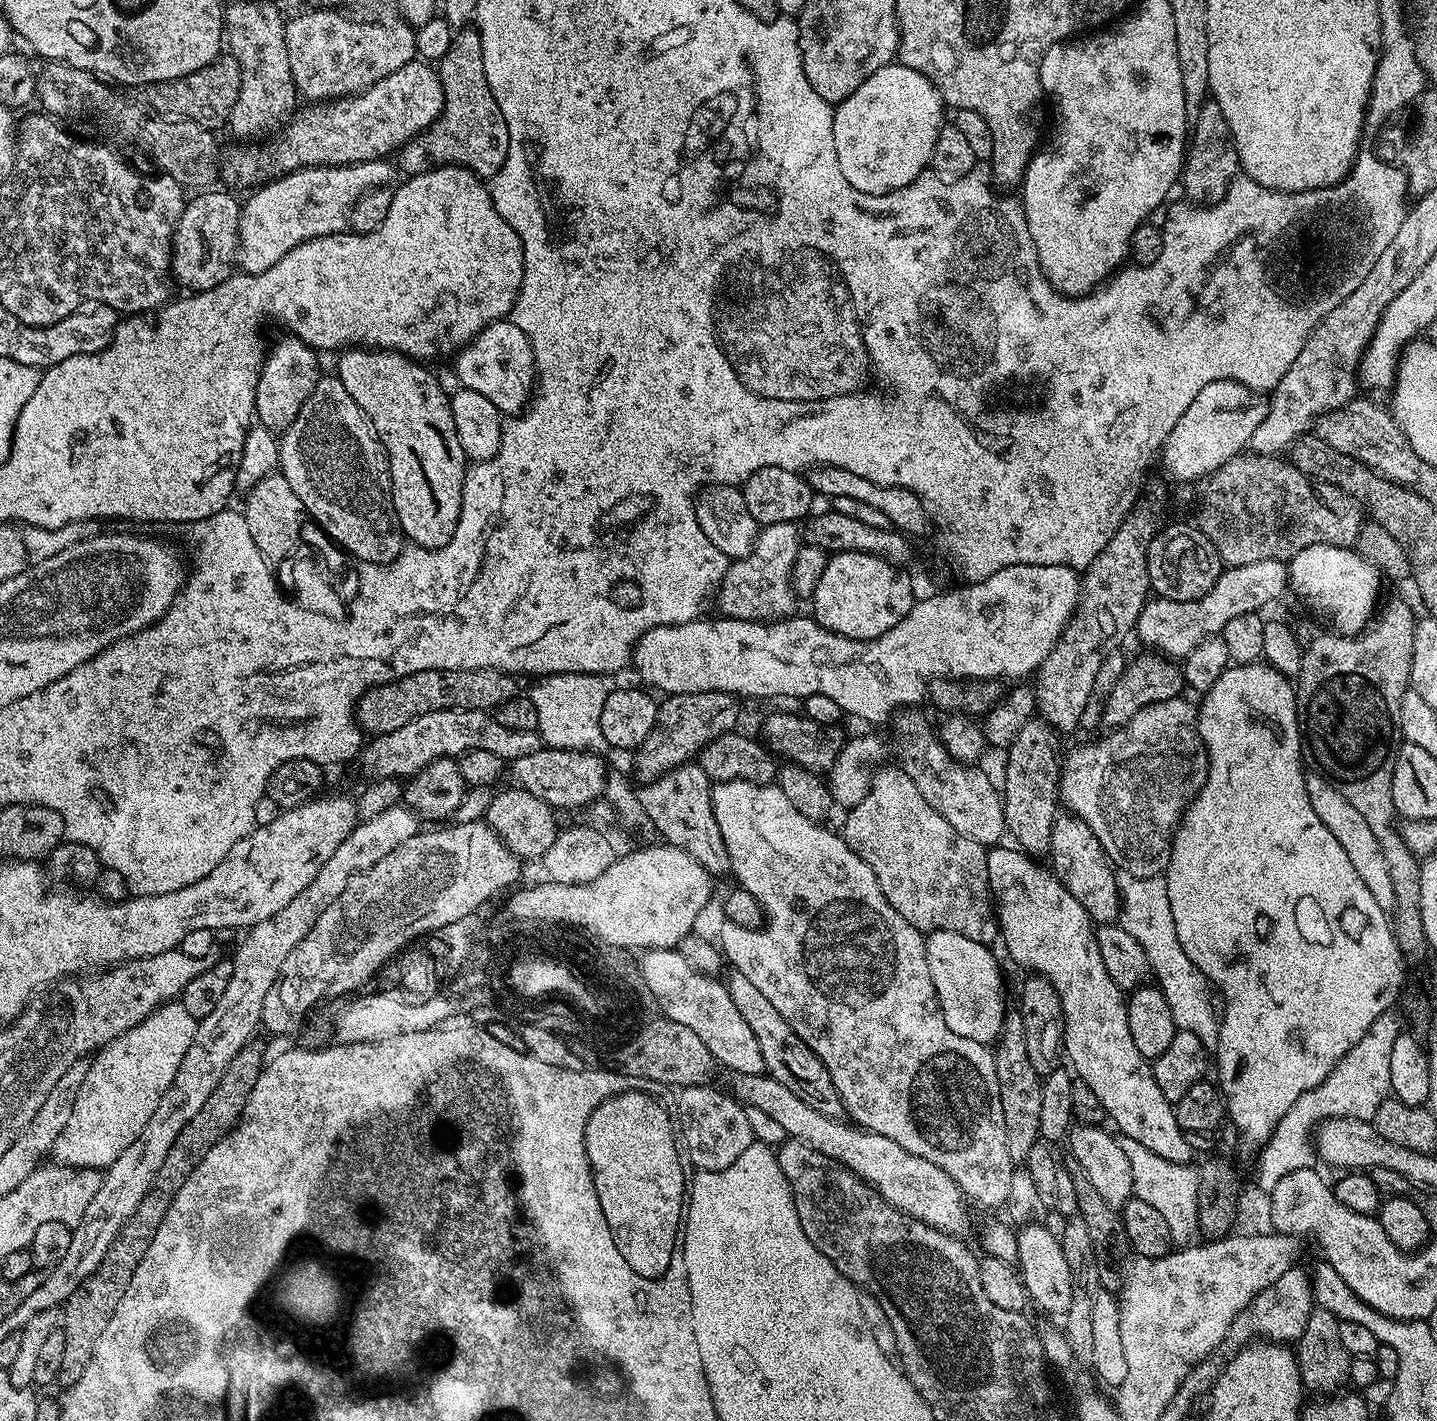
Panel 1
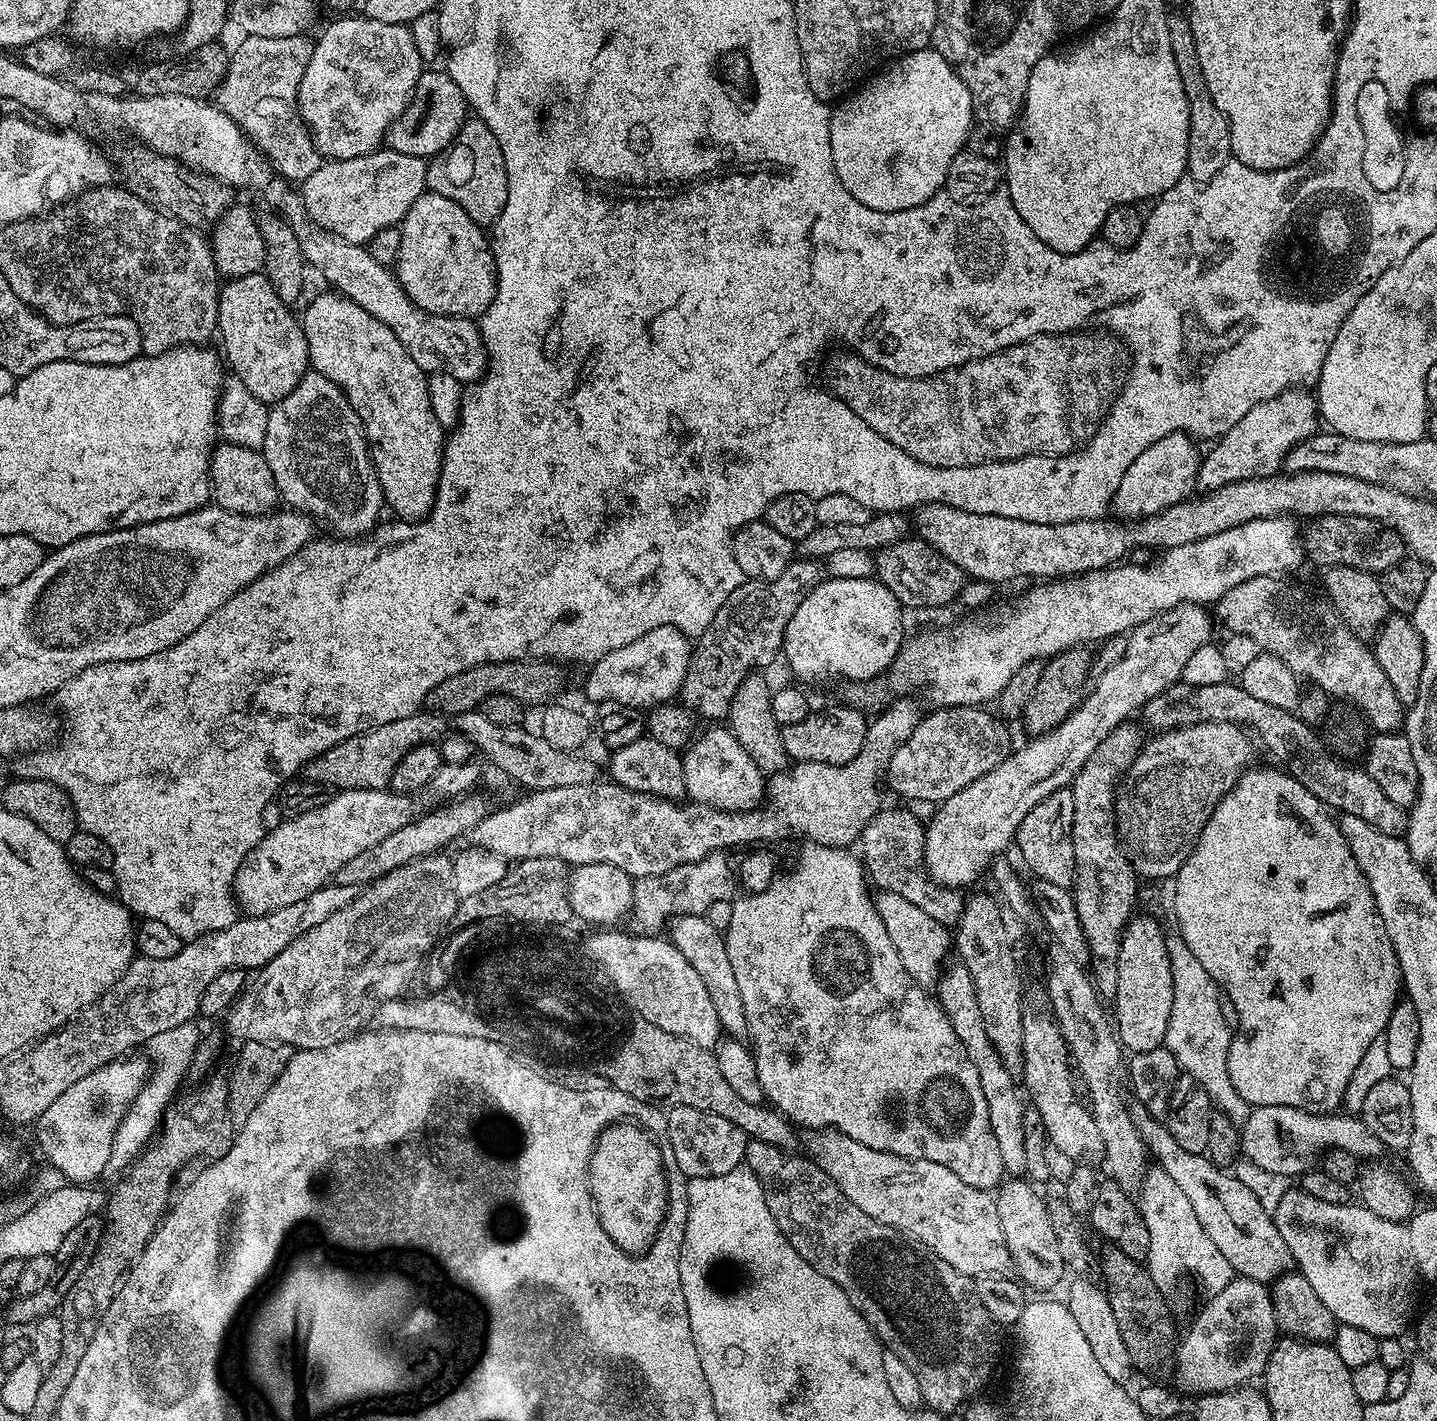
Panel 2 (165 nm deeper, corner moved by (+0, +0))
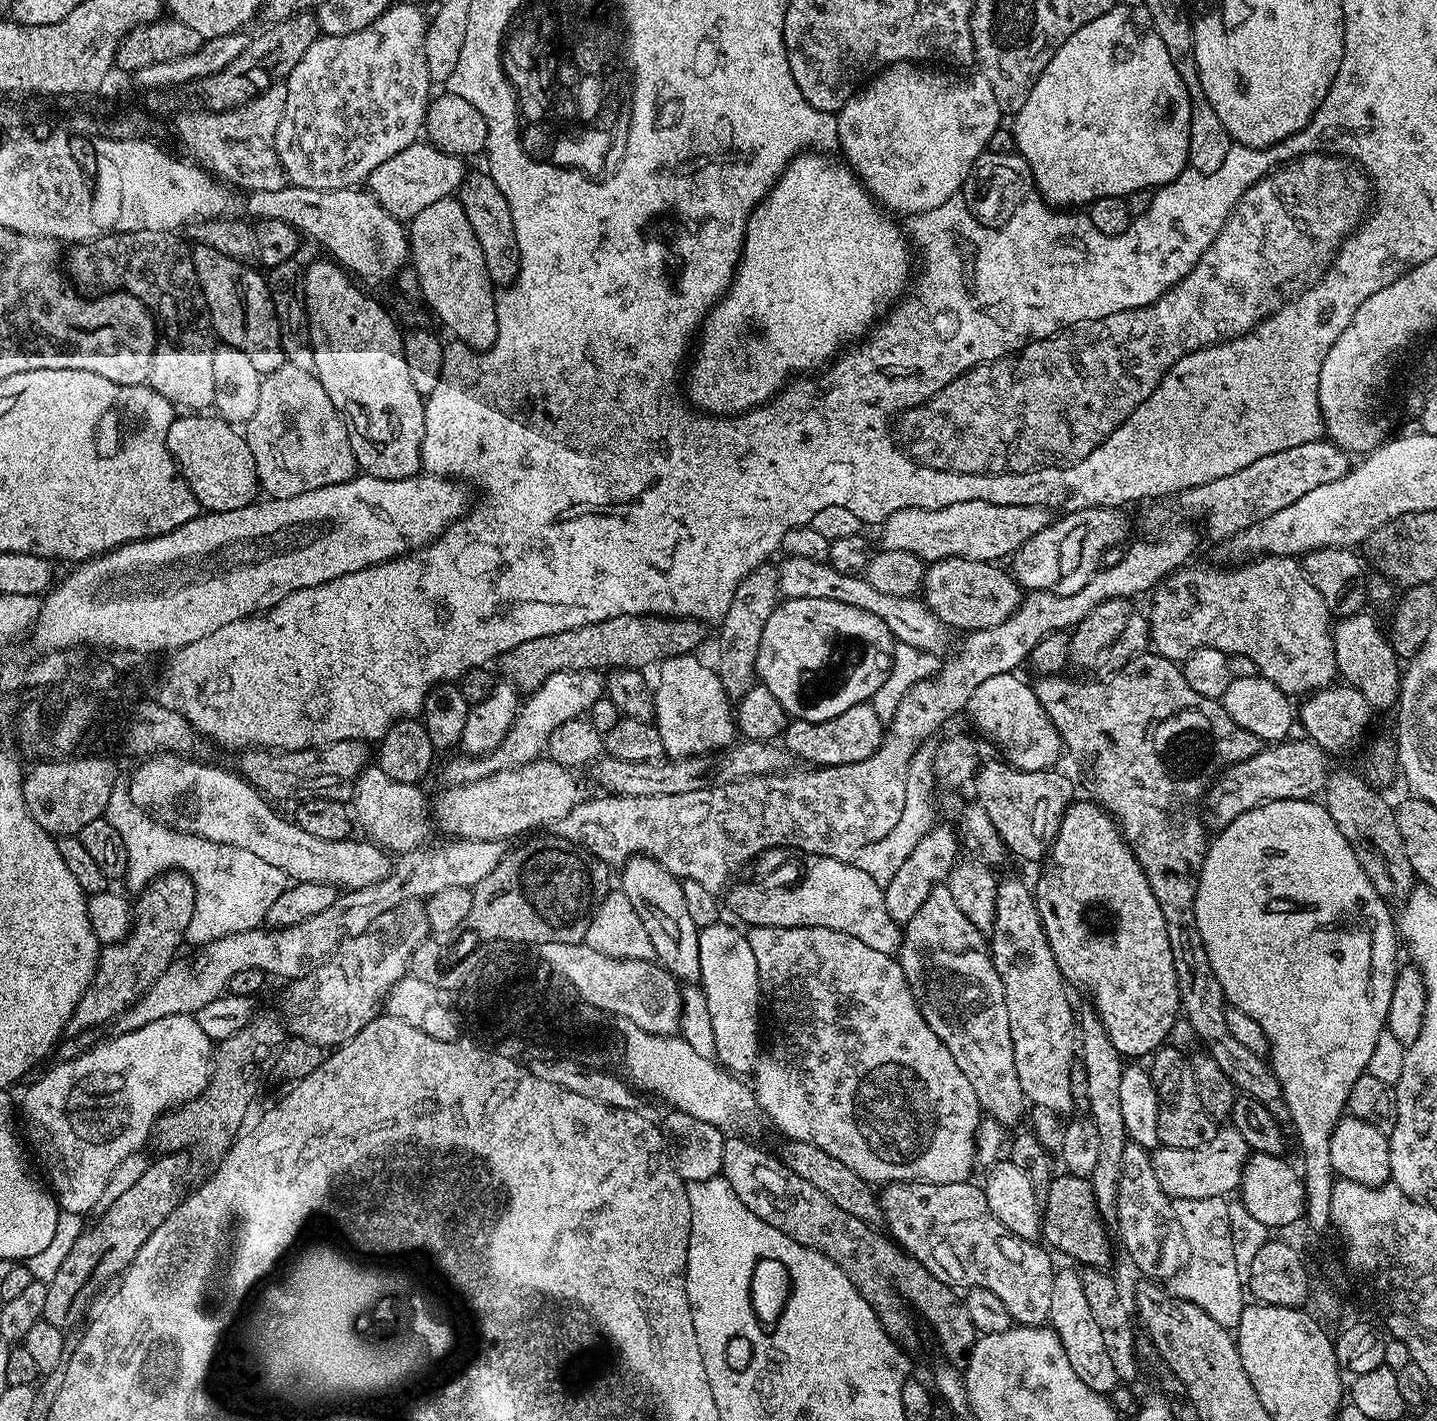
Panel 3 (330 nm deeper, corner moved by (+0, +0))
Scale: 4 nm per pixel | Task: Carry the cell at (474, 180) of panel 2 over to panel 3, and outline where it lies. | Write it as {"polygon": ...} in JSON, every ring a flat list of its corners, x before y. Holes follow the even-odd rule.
{"polygon":[[480,170,465,175,460,186,458,199,462,210,466,210,466,218,470,218,470,226,474,226,474,238,478,238,478,246,482,246,482,258,486,258,486,274,497,289,503,290,516,283,520,269,518,254,518,234,514,234,514,218,510,218,510,206,492,181,487,171]]}

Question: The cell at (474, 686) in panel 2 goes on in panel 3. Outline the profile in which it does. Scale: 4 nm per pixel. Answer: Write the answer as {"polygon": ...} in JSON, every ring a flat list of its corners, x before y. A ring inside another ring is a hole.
{"polygon":[[619,616,602,622,587,624,574,630,562,630,562,634,550,634,546,638,530,638,522,646,514,646,498,658,500,672,507,683,516,687,517,693,531,694,555,672,600,672,614,668,639,668,659,666,675,656,690,656,704,640,705,625,699,620,687,620,685,616]]}

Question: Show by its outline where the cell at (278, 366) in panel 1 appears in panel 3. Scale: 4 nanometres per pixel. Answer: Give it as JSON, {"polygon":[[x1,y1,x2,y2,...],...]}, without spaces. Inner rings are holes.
{"polygon":[[205,244,192,248,192,261,198,274,202,294,206,298,208,313,212,319,212,331,220,344,234,346,250,358,254,370,267,374,285,364,280,323,270,298,267,279,255,272,255,267,226,258,226,254,212,250]]}

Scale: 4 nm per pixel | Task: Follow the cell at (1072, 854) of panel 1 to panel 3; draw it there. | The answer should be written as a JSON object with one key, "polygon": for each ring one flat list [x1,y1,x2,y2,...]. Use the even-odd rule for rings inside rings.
{"polygon":[[985,759,976,769,975,799,990,814,994,830,1002,838,1005,849,1024,860,1043,861,1052,847,1068,805,1073,803,1072,780,1059,770,1023,772,1003,759]]}

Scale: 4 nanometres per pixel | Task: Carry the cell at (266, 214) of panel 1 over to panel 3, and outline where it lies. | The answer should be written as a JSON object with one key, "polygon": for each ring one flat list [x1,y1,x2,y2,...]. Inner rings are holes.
{"polygon":[[417,142,394,154,394,158,386,158,378,170,368,175,366,188,396,220,410,222,421,210,426,210,426,206,459,193,466,175,464,164,461,157,446,154,431,142]]}

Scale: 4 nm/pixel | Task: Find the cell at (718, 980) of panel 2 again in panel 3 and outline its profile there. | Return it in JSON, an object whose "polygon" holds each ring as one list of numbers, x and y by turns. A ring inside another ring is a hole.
{"polygon":[[632,856,621,872,624,873,620,876,619,891,630,898,630,906,634,906,638,918,642,918,642,926,646,926,646,934,650,934,650,943,654,945,656,960,681,982,699,981,700,929,694,926,690,914,686,914,683,883,649,856]]}

